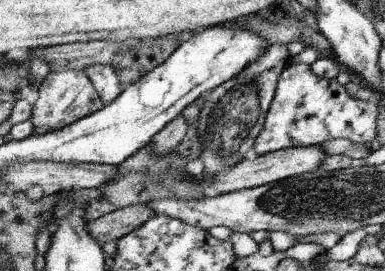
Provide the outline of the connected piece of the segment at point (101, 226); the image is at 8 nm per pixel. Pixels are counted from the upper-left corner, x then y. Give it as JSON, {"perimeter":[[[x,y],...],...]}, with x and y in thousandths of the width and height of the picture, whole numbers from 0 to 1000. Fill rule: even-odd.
{"perimeter":[[[338,756],[229,815],[223,849],[249,886],[255,908],[275,893],[304,889],[356,834],[374,827],[403,786],[379,756]]]}

